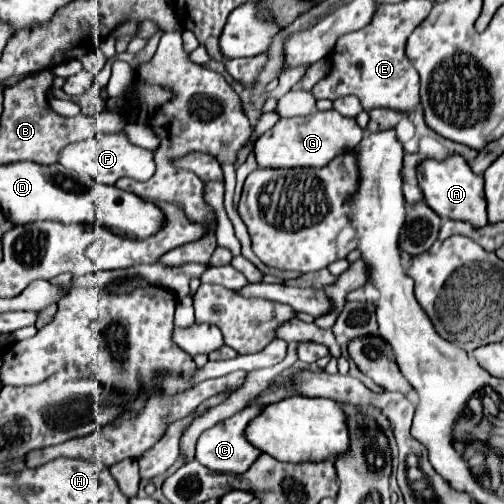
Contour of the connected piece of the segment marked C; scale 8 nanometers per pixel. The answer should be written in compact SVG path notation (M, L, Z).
M249 406L249 408L243 408L241 412L233 414L231 418L215 424L213 428L205 430L199 440L197 440L197 452L195 452L195 460L199 464L203 464L205 468L213 470L213 472L225 472L225 474L243 474L255 460L257 456L261 454L255 446L251 446L243 432L245 432L245 426L251 418L255 418L259 414L259 408L261 406Z

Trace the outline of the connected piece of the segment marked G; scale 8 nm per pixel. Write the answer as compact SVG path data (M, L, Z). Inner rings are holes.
M335 110L315 112L309 116L281 118L255 142L255 160L259 168L321 168L341 152L351 152L363 138L363 130L353 118L345 118Z

